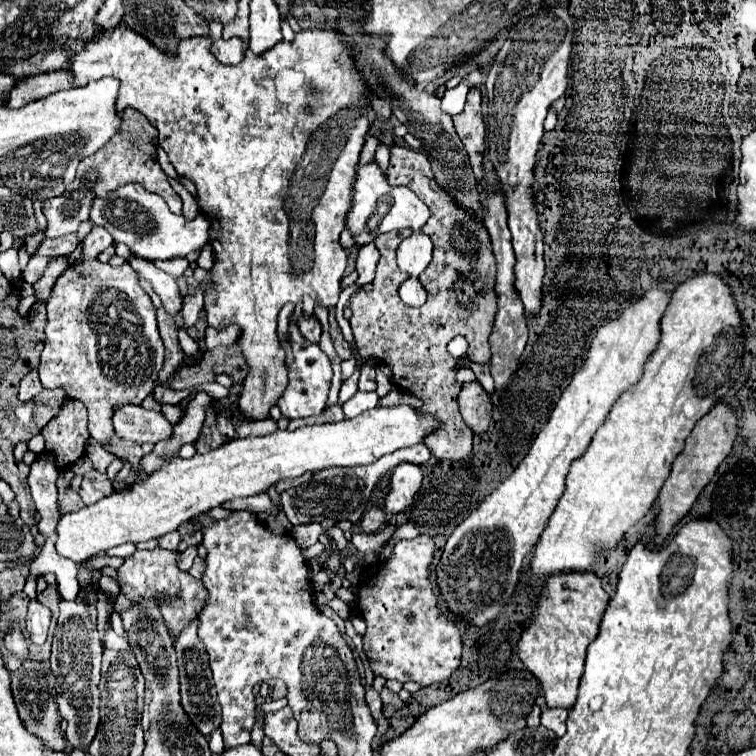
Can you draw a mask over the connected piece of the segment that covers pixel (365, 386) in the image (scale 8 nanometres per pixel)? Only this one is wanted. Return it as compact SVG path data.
M367 363L361 369L359 375L359 391L375 391L377 383L375 383L375 367L369 367Z

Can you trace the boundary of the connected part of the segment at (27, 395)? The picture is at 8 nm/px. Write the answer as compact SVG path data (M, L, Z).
M33 369L33 373L27 373L27 375L21 379L19 399L21 399L21 401L29 401L29 399L33 399L35 395L39 395L41 391L43 391L41 381L39 381L39 377L37 377L37 371Z

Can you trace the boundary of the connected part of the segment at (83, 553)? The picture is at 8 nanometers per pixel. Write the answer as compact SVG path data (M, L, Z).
M409 405L375 407L355 419L299 427L295 431L277 429L263 437L249 435L227 441L219 449L205 455L197 453L191 459L173 457L147 481L123 491L113 491L109 497L103 497L101 501L59 519L55 549L61 557L81 563L123 543L157 539L169 531L175 531L191 517L219 507L227 499L265 493L281 479L295 479L307 471L315 473L335 465L355 467L375 463L385 453L421 443L435 427L437 421L433 417L421 415Z

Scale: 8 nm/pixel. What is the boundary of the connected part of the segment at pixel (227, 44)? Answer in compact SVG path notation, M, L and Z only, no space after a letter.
M235 37L229 39L229 41L215 39L211 43L211 53L223 65L237 65L243 59L243 43L237 41Z

